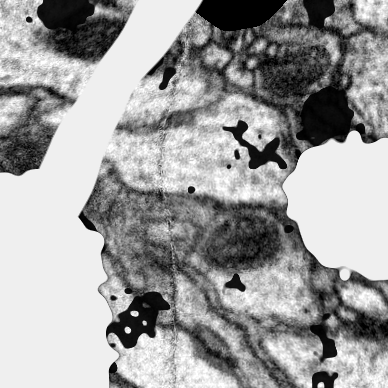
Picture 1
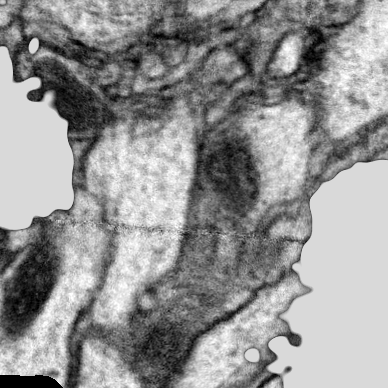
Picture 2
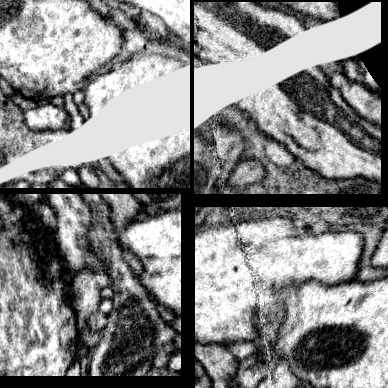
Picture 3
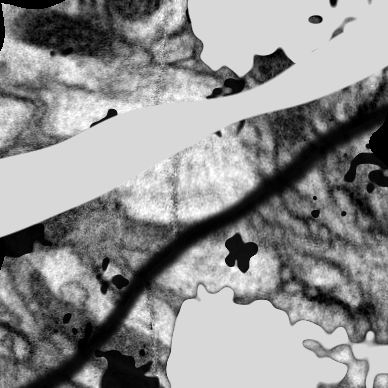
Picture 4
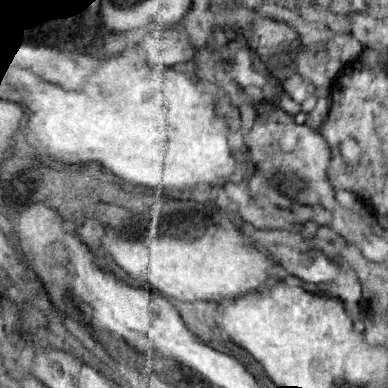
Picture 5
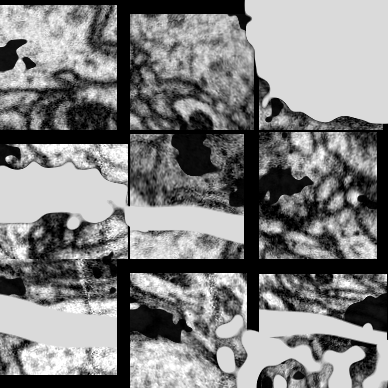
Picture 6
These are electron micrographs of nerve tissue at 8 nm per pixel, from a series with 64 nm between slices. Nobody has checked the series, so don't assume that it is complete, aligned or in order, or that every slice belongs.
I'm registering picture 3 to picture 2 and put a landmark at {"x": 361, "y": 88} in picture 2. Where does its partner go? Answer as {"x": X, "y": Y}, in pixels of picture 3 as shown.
{"x": 58, "y": 45}

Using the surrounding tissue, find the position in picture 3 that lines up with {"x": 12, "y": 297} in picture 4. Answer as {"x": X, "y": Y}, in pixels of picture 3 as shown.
{"x": 371, "y": 119}

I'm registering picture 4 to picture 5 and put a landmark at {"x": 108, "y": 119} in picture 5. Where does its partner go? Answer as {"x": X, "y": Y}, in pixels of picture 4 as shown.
{"x": 101, "y": 105}

